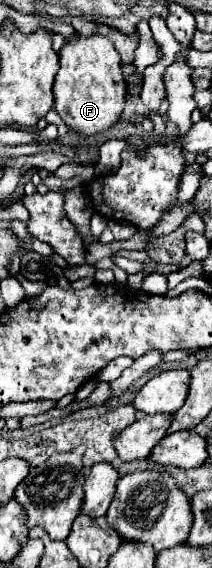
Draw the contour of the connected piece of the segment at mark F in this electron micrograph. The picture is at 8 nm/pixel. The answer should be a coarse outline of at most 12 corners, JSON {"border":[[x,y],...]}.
{"border":[[110,39],[58,51],[54,109],[80,135],[110,129],[126,103]]}

